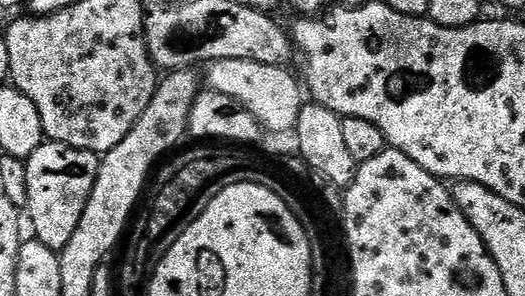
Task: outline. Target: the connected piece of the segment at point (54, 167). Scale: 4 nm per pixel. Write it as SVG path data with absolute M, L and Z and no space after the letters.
M42 142L25 161L27 174L27 216L33 219L36 239L48 248L63 249L76 232L84 207L95 186L102 157L95 152L79 150L66 144Z

